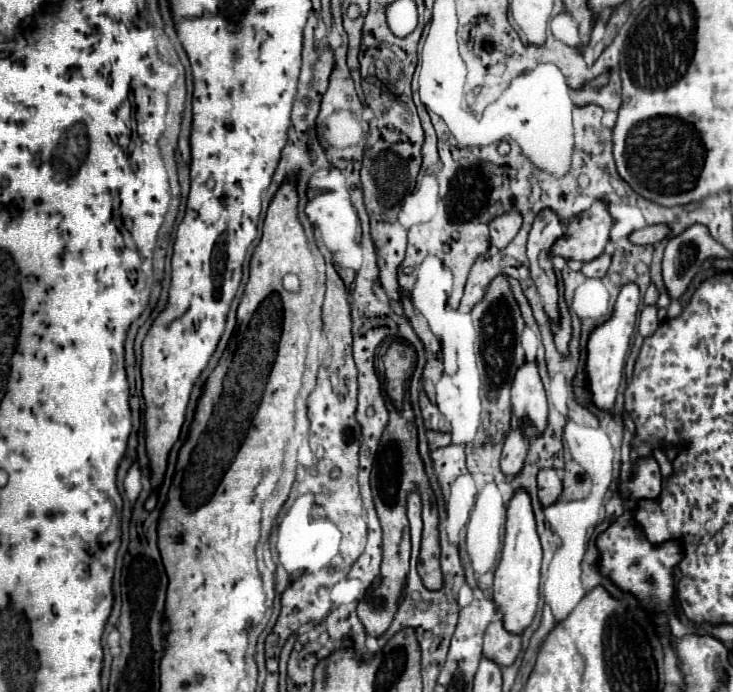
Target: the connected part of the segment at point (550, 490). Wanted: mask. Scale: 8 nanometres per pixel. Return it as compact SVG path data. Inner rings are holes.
M541 469L537 473L537 487L539 487L539 501L543 507L547 507L559 499L563 491L563 481L555 469Z

